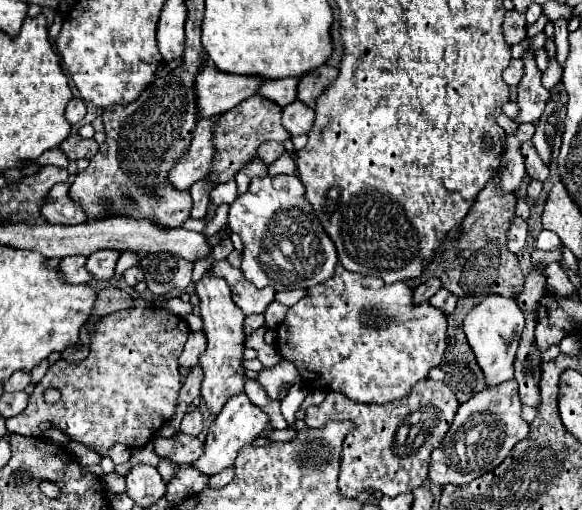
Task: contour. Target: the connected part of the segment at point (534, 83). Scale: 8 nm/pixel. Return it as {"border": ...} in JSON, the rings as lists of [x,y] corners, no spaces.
{"border":[[[527,53],[523,57],[525,61],[525,75],[521,83],[517,85],[517,105],[519,105],[519,115],[515,117],[515,123],[529,123],[541,119],[545,109],[547,99],[551,93],[543,89],[541,85],[541,71],[535,65],[535,55]]]}

